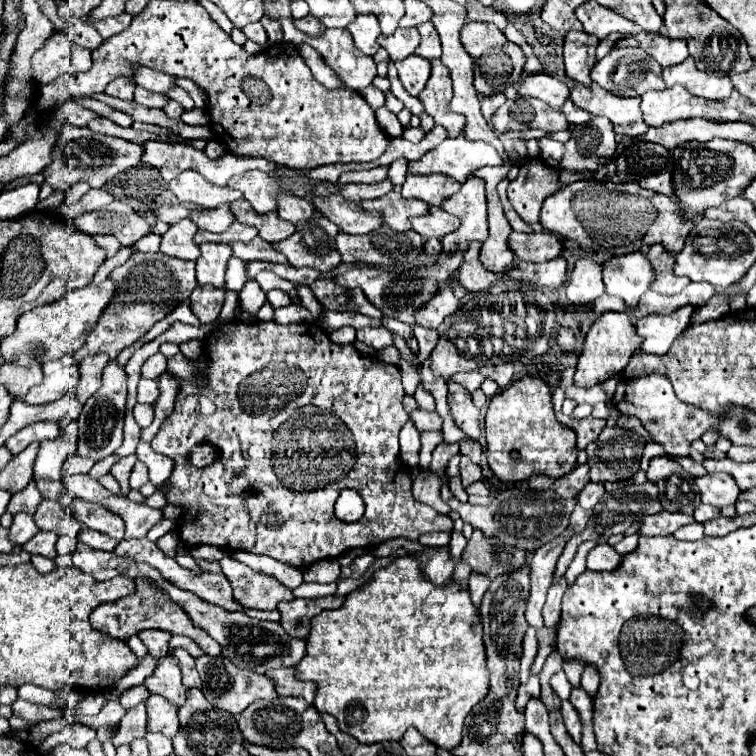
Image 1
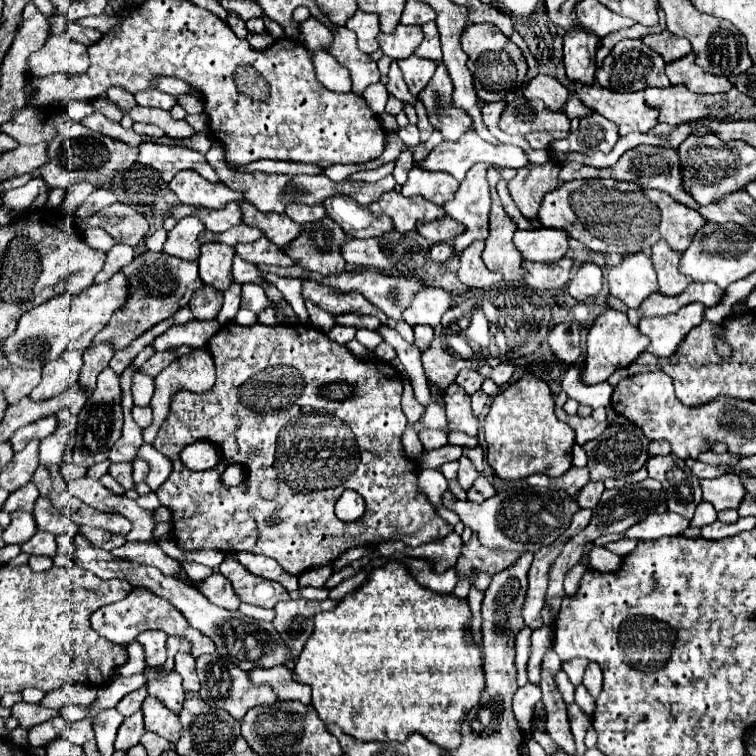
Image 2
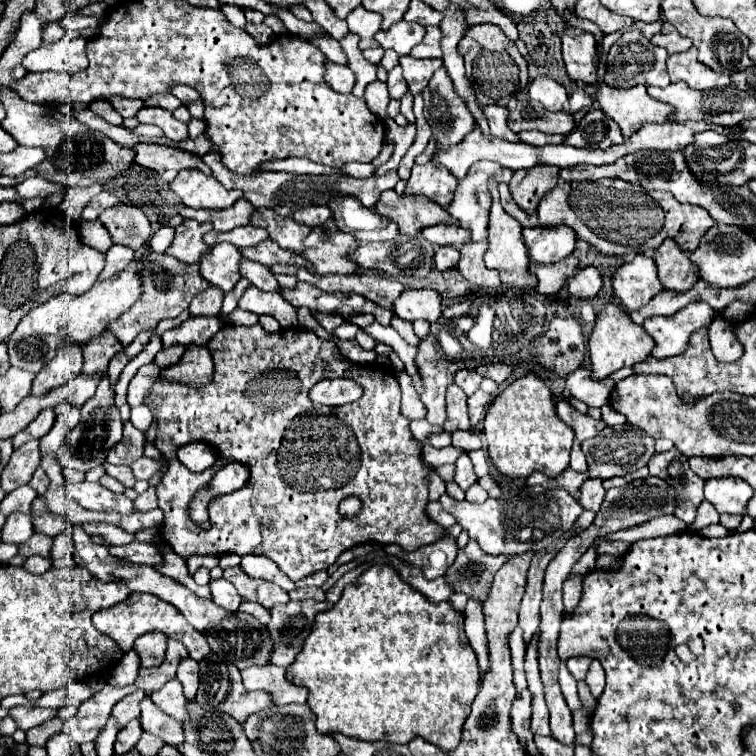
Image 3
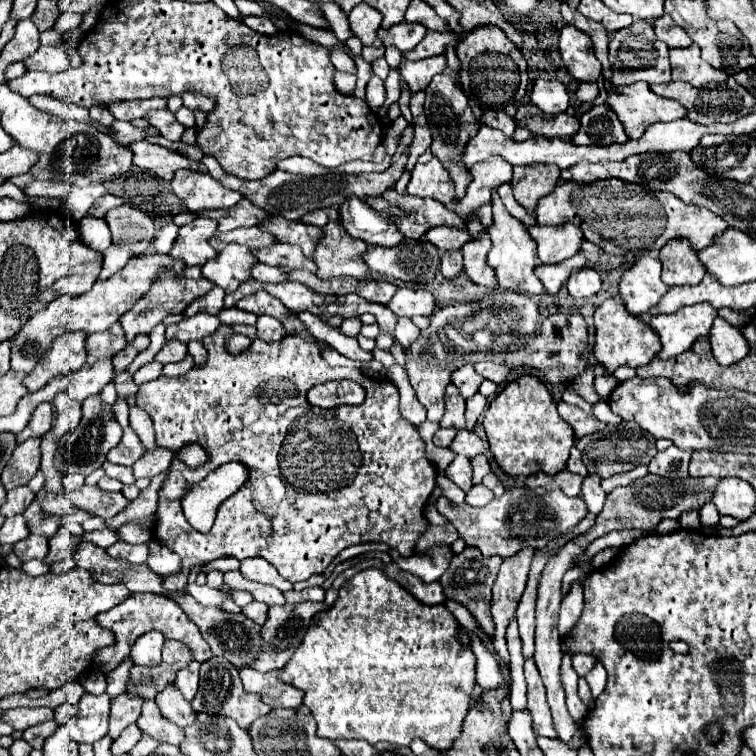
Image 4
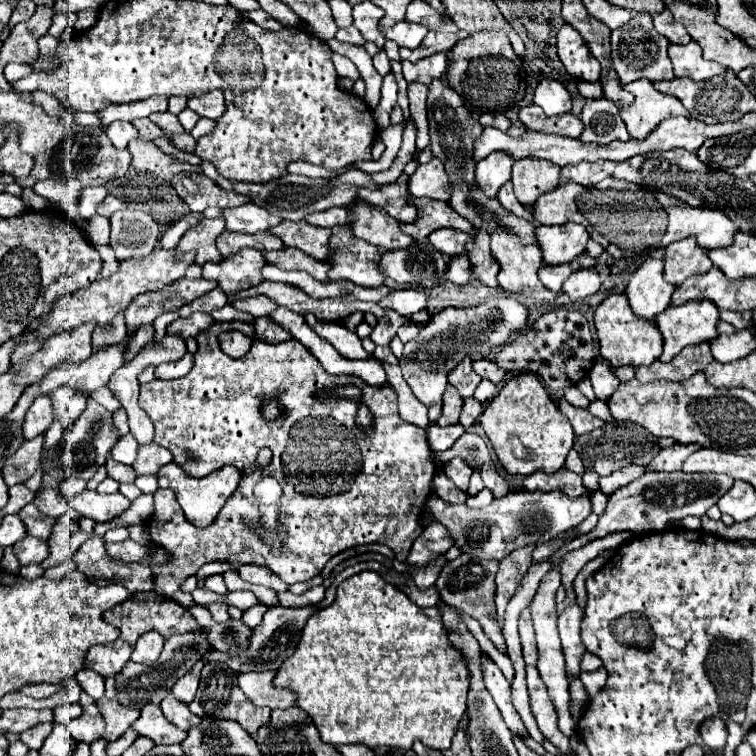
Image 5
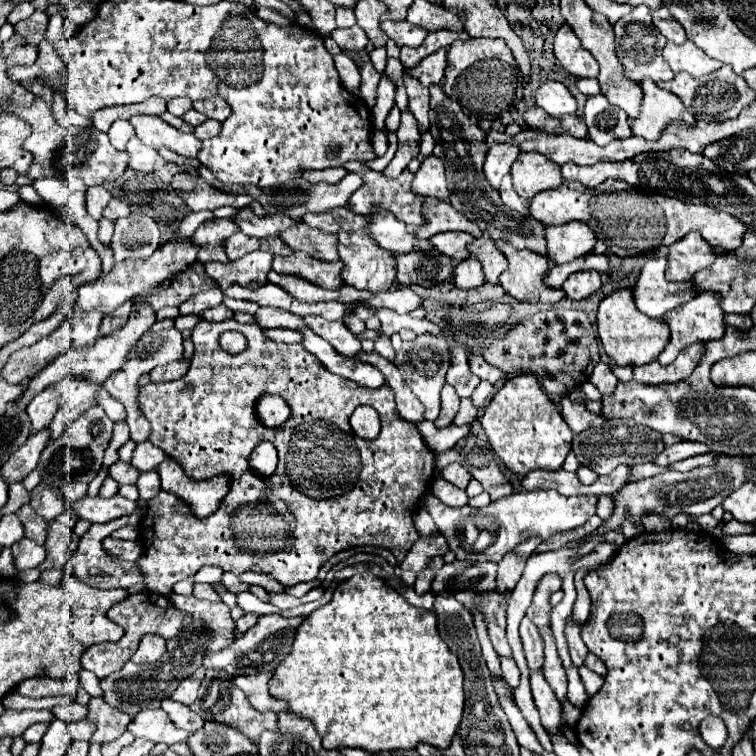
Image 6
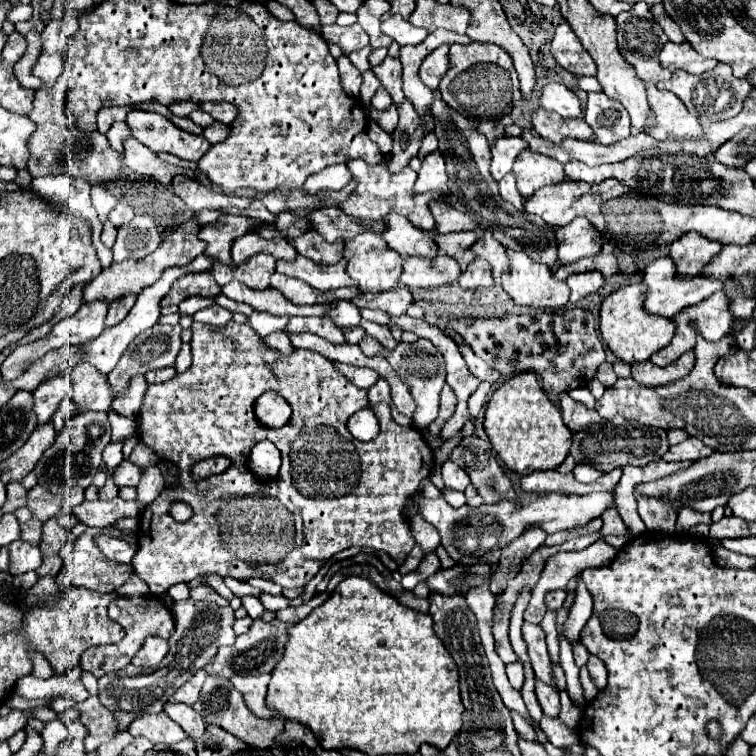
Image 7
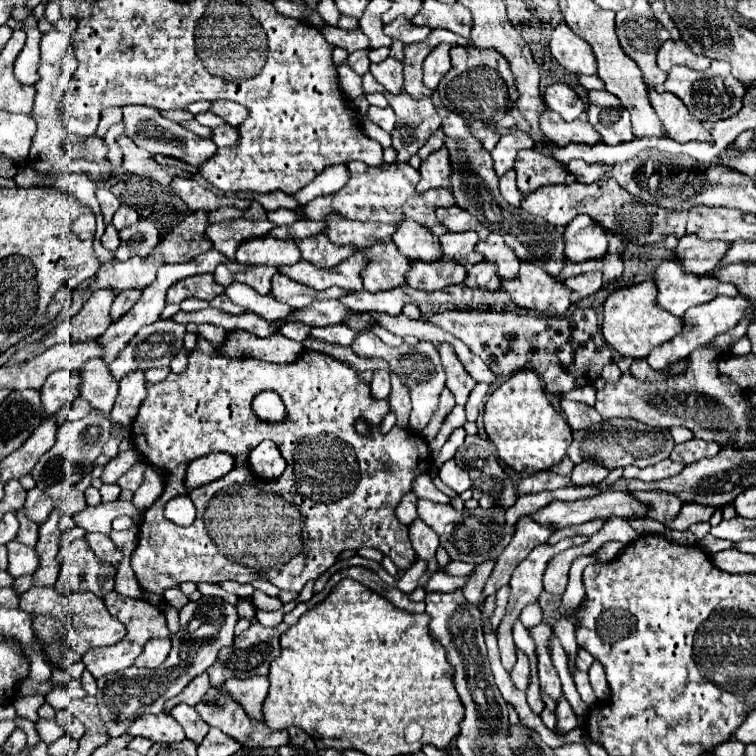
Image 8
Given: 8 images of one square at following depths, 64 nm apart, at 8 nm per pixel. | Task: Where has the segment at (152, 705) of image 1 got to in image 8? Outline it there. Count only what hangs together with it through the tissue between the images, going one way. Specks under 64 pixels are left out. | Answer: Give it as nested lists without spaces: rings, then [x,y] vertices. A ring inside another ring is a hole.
[[[166,712],[156,714],[156,716],[142,716],[138,720],[132,722],[132,726],[128,728],[130,736],[144,736],[150,738],[152,742],[180,742],[184,736],[182,726]]]

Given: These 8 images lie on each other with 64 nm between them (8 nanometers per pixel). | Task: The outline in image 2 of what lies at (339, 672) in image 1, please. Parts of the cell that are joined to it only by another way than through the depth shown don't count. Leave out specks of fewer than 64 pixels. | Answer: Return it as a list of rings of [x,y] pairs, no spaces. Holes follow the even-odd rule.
[[[388,562],[380,568],[374,568],[368,576],[368,580],[354,592],[346,594],[338,606],[330,612],[320,612],[318,616],[314,616],[314,632],[308,638],[308,642],[304,644],[304,650],[300,654],[300,660],[294,664],[294,680],[302,682],[302,684],[310,684],[312,686],[312,706],[316,708],[318,716],[322,718],[324,724],[338,724],[342,728],[344,734],[350,734],[362,742],[376,742],[376,740],[396,740],[396,742],[404,742],[408,734],[412,732],[420,732],[424,738],[428,738],[430,742],[438,744],[444,750],[454,750],[460,744],[460,726],[466,718],[466,714],[470,712],[470,708],[474,708],[484,692],[486,686],[486,678],[484,678],[484,664],[482,664],[482,650],[480,646],[474,642],[472,632],[468,629],[468,622],[472,618],[468,600],[462,600],[454,594],[434,594],[432,590],[420,586],[410,568],[402,562]]]

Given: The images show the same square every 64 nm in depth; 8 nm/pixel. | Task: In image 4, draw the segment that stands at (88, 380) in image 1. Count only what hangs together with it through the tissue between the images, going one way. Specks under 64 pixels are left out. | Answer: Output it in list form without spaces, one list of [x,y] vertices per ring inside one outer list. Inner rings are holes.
[[[114,324],[112,328],[108,328],[104,332],[90,334],[86,338],[86,352],[88,352],[88,360],[86,362],[94,364],[100,358],[112,358],[124,346],[126,346],[126,340],[124,340],[122,328],[118,328],[118,324]]]

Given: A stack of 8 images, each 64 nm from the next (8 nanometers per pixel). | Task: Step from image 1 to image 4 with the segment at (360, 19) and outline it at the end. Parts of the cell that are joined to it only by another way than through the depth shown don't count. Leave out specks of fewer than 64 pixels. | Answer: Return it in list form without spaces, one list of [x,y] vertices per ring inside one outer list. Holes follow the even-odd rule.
[[[362,2],[348,14],[348,20],[350,20],[350,30],[362,40],[364,46],[374,46],[374,48],[382,46],[382,42],[376,38],[376,32],[382,24],[382,14],[378,10]]]

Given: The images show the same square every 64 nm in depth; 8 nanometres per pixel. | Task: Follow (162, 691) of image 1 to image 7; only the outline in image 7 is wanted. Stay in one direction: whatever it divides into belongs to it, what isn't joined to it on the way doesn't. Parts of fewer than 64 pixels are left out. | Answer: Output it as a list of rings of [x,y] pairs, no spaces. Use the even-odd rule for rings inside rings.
[[[166,702],[164,704],[164,712],[194,740],[198,740],[204,734],[204,720],[202,716],[198,716],[198,712],[194,712],[190,706],[186,704],[176,704],[176,702]]]

